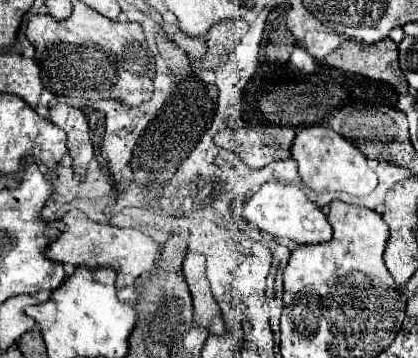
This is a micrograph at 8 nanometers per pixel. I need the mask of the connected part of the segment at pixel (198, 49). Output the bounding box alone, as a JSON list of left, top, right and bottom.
[168,28,206,58]

